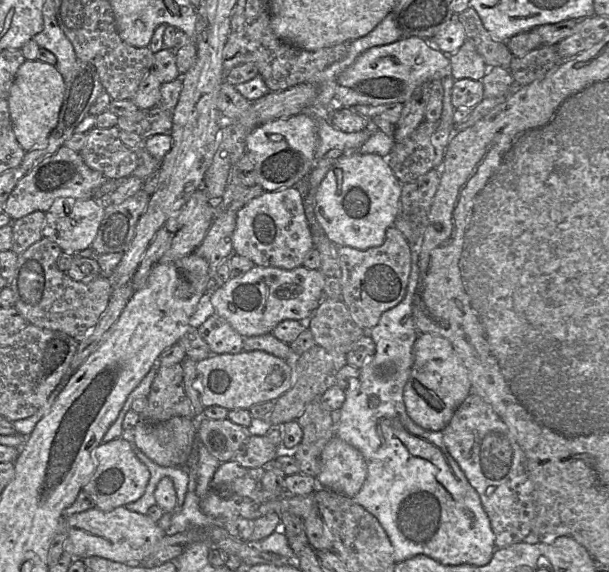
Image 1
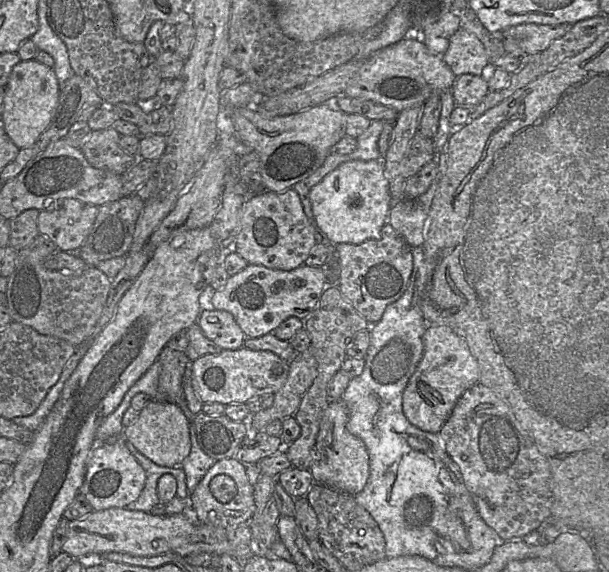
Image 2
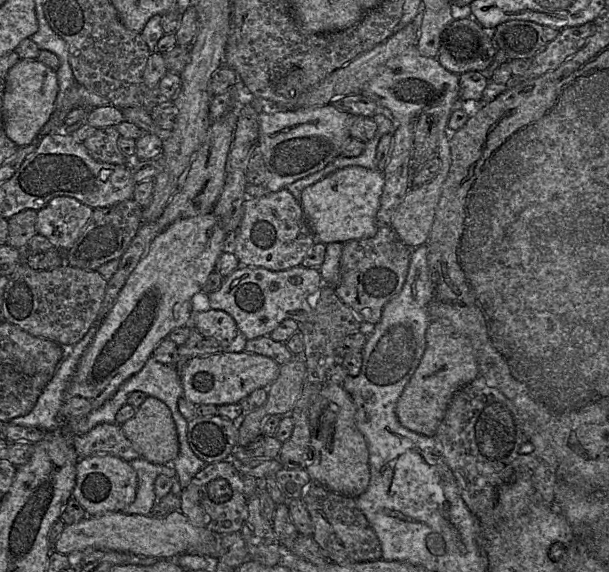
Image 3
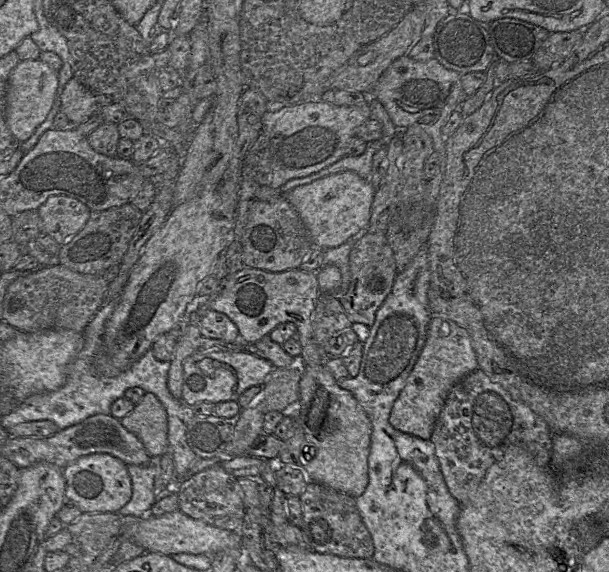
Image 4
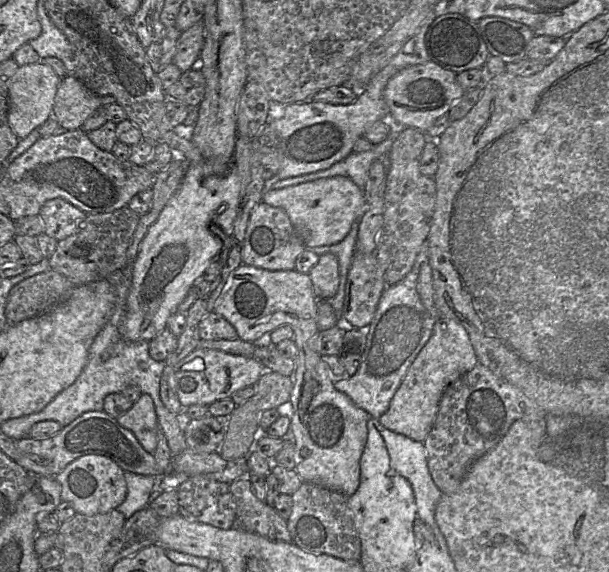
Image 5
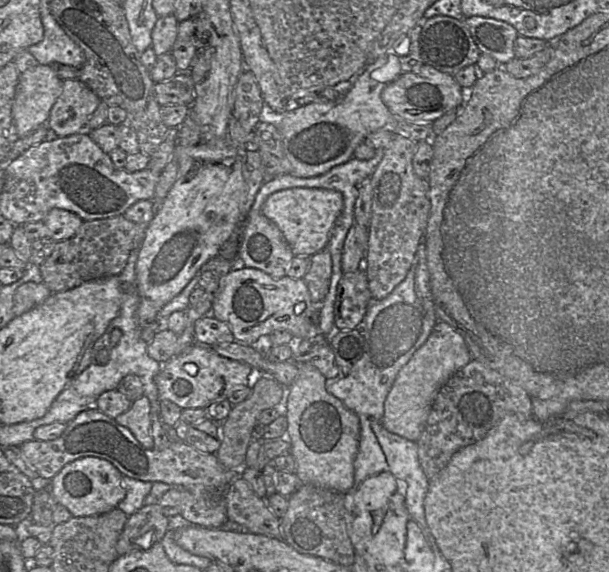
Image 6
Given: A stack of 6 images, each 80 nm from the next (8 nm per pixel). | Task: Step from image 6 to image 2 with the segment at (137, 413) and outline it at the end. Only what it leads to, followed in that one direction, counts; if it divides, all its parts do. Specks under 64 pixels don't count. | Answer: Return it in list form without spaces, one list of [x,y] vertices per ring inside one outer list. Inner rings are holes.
[[[151,399],[139,412],[137,420],[124,428],[123,435],[136,449],[154,463],[175,467],[189,455],[191,450],[190,421],[179,405],[162,399]]]

